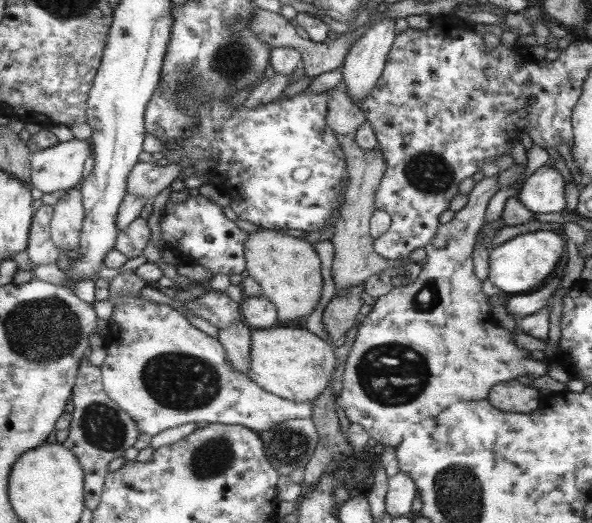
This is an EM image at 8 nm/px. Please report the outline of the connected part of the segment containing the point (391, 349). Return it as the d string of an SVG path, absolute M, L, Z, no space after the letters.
M499 173L492 177L483 177L480 181L474 184L474 188L468 192L467 203L462 209L454 213L454 217L449 223L444 223L441 227L438 227L437 235L434 235L432 241L428 245L424 246L425 260L424 267L421 268L420 274L418 274L412 281L402 286L393 286L393 288L384 295L375 299L375 304L366 316L362 316L360 325L353 331L357 336L353 339L353 344L349 348L349 354L345 361L345 368L342 374L342 388L340 394L335 401L335 407L338 406L350 423L358 423L360 427L363 427L365 432L375 439L378 443L378 449L384 446L394 447L401 442L401 439L405 433L405 430L413 423L422 421L426 418L432 418L435 415L441 413L446 407L452 405L457 401L469 402L486 399L489 395L490 389L496 383L509 382L515 380L516 377L522 377L522 375L533 375L534 377L540 377L546 375L546 368L548 364L540 362L530 357L529 351L525 348L518 347L514 343L513 337L506 329L502 327L496 327L490 323L490 315L488 315L488 305L486 305L486 295L480 291L480 281L474 277L472 273L472 259L470 259L470 253L472 253L472 247L477 243L477 237L482 228L482 222L484 222L484 211L491 198L497 191Z

